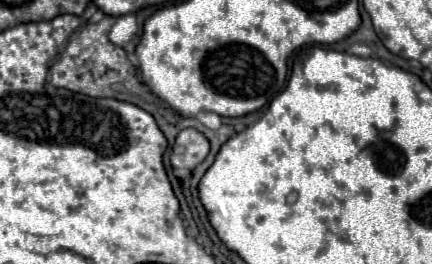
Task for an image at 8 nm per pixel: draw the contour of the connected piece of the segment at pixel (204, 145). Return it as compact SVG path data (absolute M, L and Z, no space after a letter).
M182 129L172 147L170 163L172 167L184 167L192 171L196 165L204 161L208 151L210 143L198 129Z

